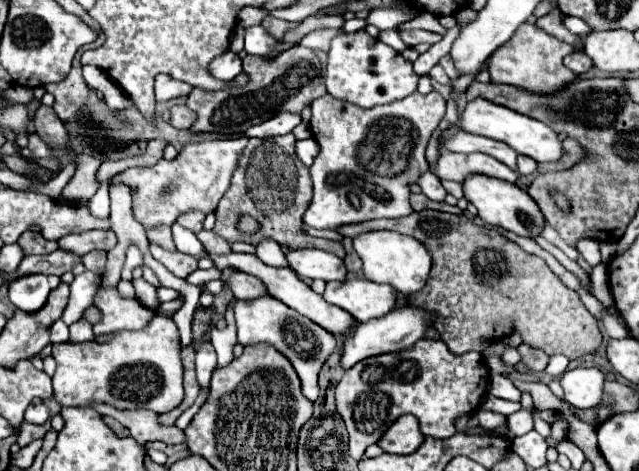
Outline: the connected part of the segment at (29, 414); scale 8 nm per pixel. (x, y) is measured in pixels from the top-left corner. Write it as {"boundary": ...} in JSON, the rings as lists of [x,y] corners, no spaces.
{"boundary":[[[30,404],[30,406],[26,408],[26,416],[24,416],[26,422],[32,422],[32,424],[44,424],[48,418],[50,418],[50,410],[46,408],[46,404],[38,404],[38,406]]]}

